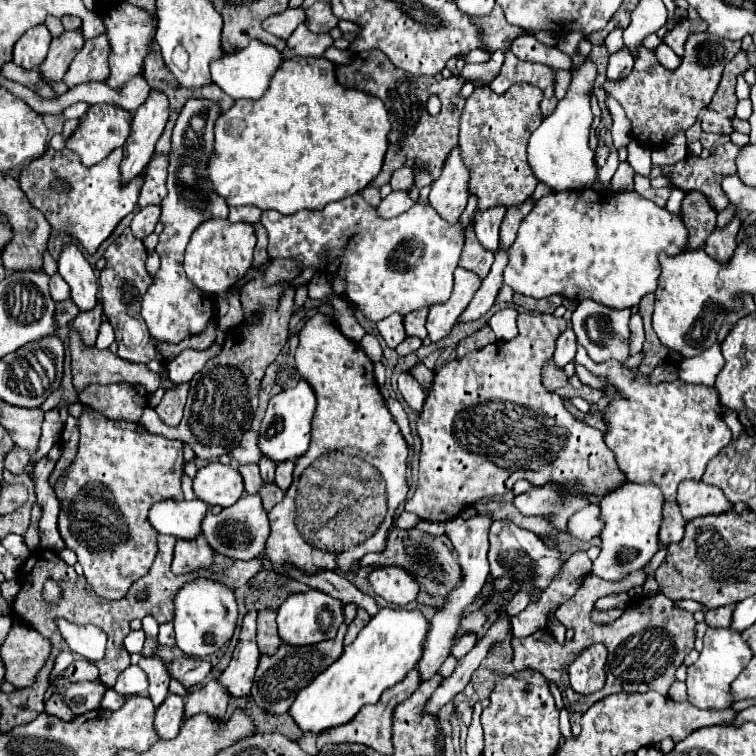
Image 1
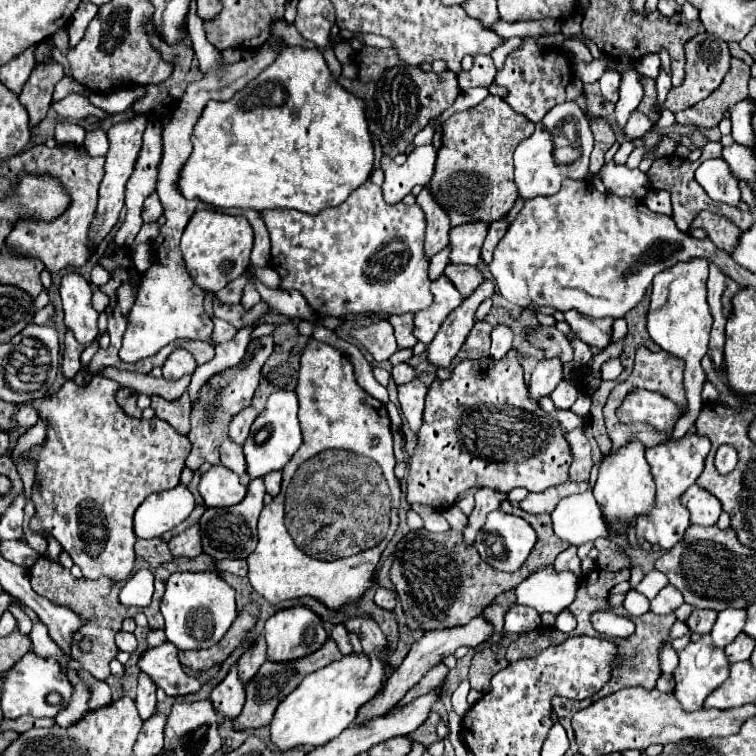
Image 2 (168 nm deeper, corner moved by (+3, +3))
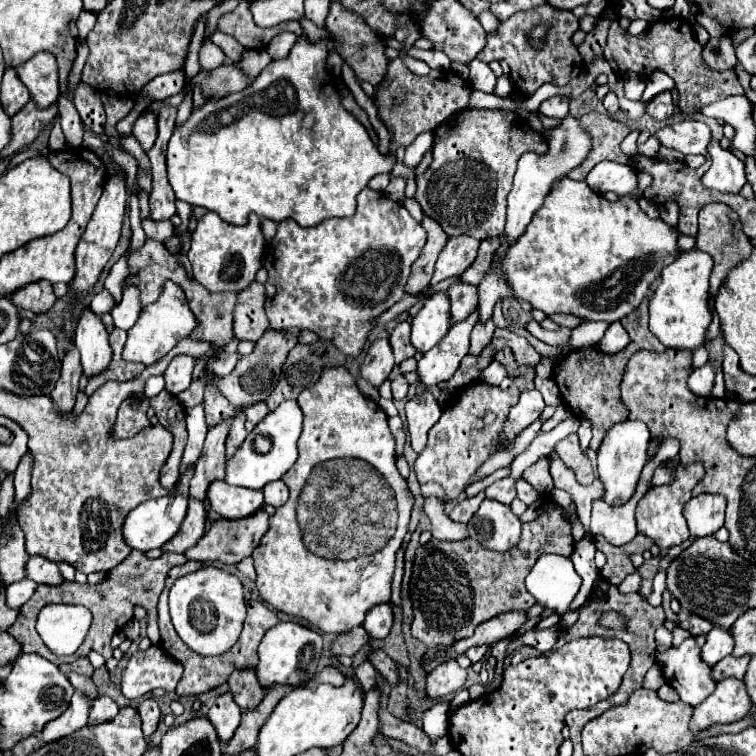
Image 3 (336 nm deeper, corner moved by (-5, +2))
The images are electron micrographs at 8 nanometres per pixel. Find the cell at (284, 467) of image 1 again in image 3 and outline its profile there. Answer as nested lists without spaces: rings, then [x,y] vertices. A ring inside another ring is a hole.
[[[273,480],[273,482],[269,482],[265,488],[263,488],[263,492],[265,492],[265,504],[271,504],[271,506],[283,506],[285,502],[287,502],[287,498],[289,498],[289,490],[287,490],[287,486],[285,486],[285,482],[283,480]]]

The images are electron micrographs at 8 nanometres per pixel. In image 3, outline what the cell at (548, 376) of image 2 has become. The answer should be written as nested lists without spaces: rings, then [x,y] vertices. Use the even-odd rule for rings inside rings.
[[[537,388],[521,392],[519,404],[515,404],[511,408],[509,422],[505,422],[505,428],[503,428],[505,438],[511,440],[517,434],[521,434],[521,430],[525,430],[531,422],[535,422],[539,418],[543,408],[545,408],[545,400],[543,400],[543,396],[541,396],[541,392]]]

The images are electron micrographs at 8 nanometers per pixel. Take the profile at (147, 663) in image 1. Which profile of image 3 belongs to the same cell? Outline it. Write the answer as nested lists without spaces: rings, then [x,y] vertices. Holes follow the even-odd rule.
[[[147,698],[139,704],[139,714],[141,714],[141,720],[143,720],[143,734],[145,738],[149,738],[155,728],[157,728],[157,722],[159,722],[159,706],[153,698]]]

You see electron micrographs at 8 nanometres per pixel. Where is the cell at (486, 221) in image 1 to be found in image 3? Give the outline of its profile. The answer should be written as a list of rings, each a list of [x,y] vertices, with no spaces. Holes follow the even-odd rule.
[[[465,234],[449,238],[447,246],[441,252],[441,258],[435,264],[435,274],[431,278],[431,284],[437,284],[445,278],[459,278],[475,262],[479,244],[481,244],[479,240]]]

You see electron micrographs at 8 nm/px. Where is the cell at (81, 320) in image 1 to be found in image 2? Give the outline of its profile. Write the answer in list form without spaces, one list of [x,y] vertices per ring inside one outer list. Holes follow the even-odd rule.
[[[67,331],[65,333],[65,349],[63,349],[63,363],[61,363],[61,371],[65,379],[73,379],[75,373],[81,369],[79,357],[83,353],[83,347],[75,341],[73,333]]]

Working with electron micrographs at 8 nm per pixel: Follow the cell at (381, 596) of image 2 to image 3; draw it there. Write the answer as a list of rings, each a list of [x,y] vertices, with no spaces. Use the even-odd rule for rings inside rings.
[[[377,604],[375,608],[369,610],[369,614],[363,622],[363,628],[373,638],[385,638],[391,630],[391,624],[393,624],[391,604]]]

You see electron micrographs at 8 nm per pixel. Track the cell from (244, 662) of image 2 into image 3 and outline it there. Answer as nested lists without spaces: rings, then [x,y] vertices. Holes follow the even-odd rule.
[[[245,668],[245,670],[237,670],[229,676],[229,690],[233,692],[237,704],[247,710],[247,708],[255,708],[263,696],[265,696],[265,688],[261,688],[259,678],[255,674],[253,668]]]

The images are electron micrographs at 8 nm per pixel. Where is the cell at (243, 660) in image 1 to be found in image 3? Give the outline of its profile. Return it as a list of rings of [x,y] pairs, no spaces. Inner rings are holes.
[[[225,692],[225,694],[219,696],[217,702],[211,706],[207,718],[211,720],[211,724],[215,724],[217,734],[219,734],[219,740],[221,740],[221,742],[227,742],[227,740],[233,736],[233,732],[237,730],[237,726],[239,726],[241,708],[239,708],[239,704],[235,702],[233,694],[231,694],[231,692]]]

